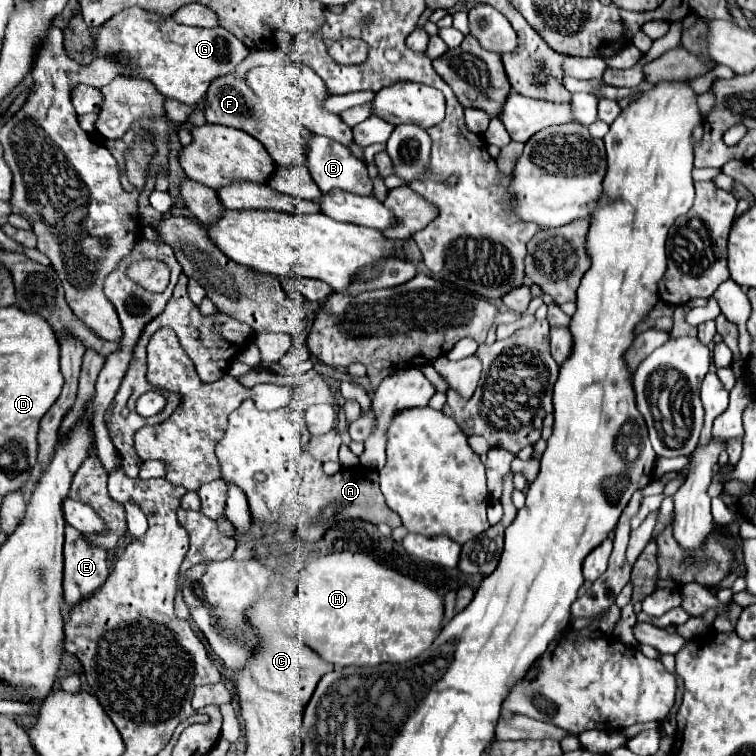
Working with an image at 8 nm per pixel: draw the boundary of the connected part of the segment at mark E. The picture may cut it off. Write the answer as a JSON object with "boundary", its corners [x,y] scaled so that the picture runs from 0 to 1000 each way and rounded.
{"boundary":[[[89,694],[83,734],[83,792],[89,803],[97,803],[139,771],[144,761],[142,729],[118,718],[102,700]]]}

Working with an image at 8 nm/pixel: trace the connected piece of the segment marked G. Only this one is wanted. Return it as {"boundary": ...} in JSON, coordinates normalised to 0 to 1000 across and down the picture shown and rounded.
{"boundary":[[[173,9],[160,17],[160,28],[139,30],[126,49],[123,73],[142,73],[147,67],[168,70],[176,78],[179,102],[194,104],[205,112],[205,118],[226,131],[239,136],[255,139],[269,131],[274,123],[276,110],[284,102],[306,97],[313,83],[319,83],[329,65],[311,52],[300,38],[282,36],[282,38],[263,38],[263,36],[245,36],[226,25],[216,25],[205,17],[192,17],[184,9]]]}

